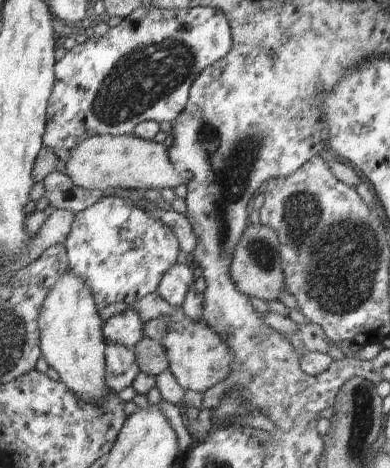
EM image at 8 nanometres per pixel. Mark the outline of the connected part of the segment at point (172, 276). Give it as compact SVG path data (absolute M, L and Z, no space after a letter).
M190 262L186 264L176 263L162 274L162 279L155 292L170 305L181 308L192 280L195 281Z

